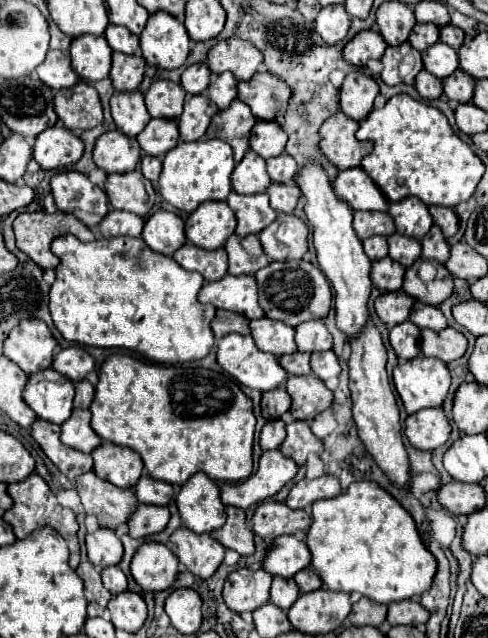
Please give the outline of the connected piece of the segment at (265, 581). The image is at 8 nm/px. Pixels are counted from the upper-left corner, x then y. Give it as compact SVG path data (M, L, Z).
M238 568L236 572L232 572L224 584L224 602L230 610L234 612L252 612L264 604L268 604L270 600L270 584L272 584L272 576L266 570L248 570L248 568Z

